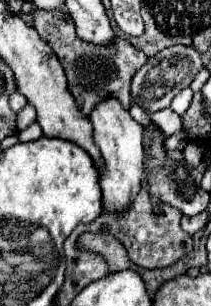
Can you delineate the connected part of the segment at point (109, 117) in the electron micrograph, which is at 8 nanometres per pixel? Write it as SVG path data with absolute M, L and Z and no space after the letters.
M110 95L94 107L90 113L92 125L94 125L94 141L104 157L104 167L98 167L100 173L100 185L104 193L104 205L112 211L124 211L134 195L140 191L140 177L144 167L144 145L142 145L142 125L138 125L130 113L120 105L120 101Z

